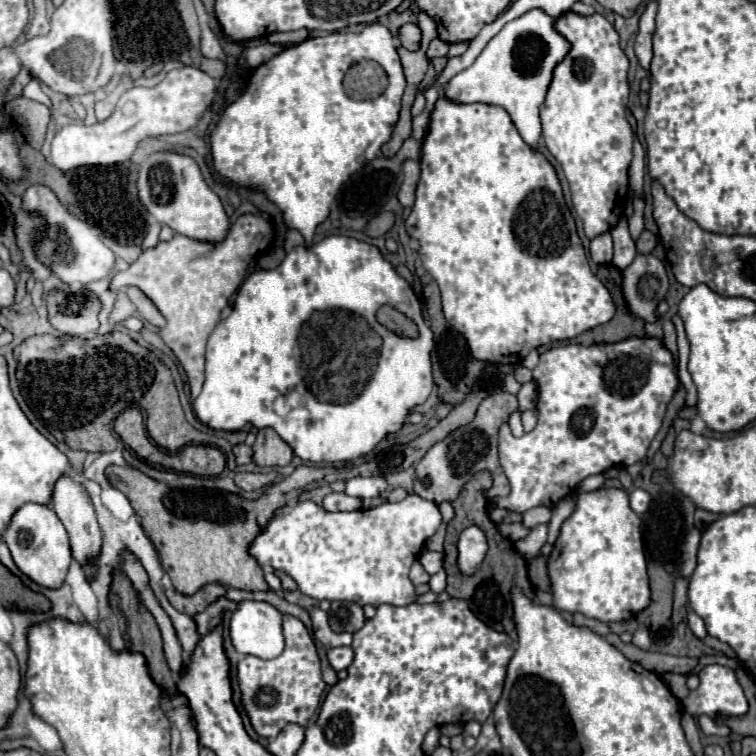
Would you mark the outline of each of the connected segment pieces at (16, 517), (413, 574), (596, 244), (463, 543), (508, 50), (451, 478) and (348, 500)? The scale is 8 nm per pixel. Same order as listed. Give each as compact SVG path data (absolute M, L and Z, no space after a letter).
M40 503L22 505L12 515L12 521L8 523L8 529L4 533L4 541L18 569L26 573L32 581L48 589L56 589L62 585L72 561L72 553L70 553L68 533L64 525L60 525L60 519L56 517L56 513L52 513L48 505L40 505Z
M416 561L416 563L412 565L412 569L410 569L410 581L412 581L414 585L422 585L422 583L428 583L428 579L430 579L430 575L424 571L422 563Z
M602 233L600 237L590 241L590 257L598 265L612 261L612 237L610 237L610 233Z
M474 525L466 527L458 541L458 551L460 551L458 565L460 565L462 573L466 573L466 575L474 573L474 569L482 563L486 549L488 549L488 543L486 543L484 533Z
M532 9L506 23L502 31L488 41L480 57L446 83L444 97L448 97L452 103L486 103L504 107L522 139L532 149L538 149L538 109L544 103L554 67L568 55L568 49L572 47L568 41L564 41L564 37L560 37L560 33L556 33L554 23L556 17L548 17L548 13L542 9Z
M496 391L494 395L486 397L478 407L476 417L468 425L452 431L444 441L438 441L436 445L432 445L432 449L428 449L428 453L420 459L420 463L416 465L414 493L424 497L424 499L430 499L434 503L452 501L458 497L466 479L470 479L468 475L474 473L470 469L488 469L494 477L494 485L488 491L488 497L508 495L510 483L508 483L508 479L498 463L498 429L504 421L508 421L510 413L516 407L518 407L516 395L510 395L506 391Z
M330 493L324 497L322 507L326 511L356 511L362 507L362 501L346 495L346 493Z

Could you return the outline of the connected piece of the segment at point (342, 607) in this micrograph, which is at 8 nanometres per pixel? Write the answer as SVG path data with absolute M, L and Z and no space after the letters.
M332 601L332 609L328 611L328 623L336 633L356 633L362 629L366 617L360 605L348 601Z

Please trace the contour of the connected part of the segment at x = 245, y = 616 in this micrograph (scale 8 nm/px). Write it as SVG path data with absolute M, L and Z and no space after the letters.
M240 601L230 613L230 641L240 655L256 655L260 659L274 659L284 651L282 613L264 601Z

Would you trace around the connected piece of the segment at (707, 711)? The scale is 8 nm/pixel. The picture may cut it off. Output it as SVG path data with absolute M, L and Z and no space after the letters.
M706 665L700 673L700 685L682 701L684 711L694 717L740 717L748 713L748 699L732 669L724 665Z

